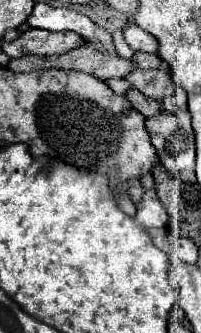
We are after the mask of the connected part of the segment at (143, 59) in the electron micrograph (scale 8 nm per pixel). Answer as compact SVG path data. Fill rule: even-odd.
M134 53L134 61L140 69L160 69L162 67L162 59L152 53Z

